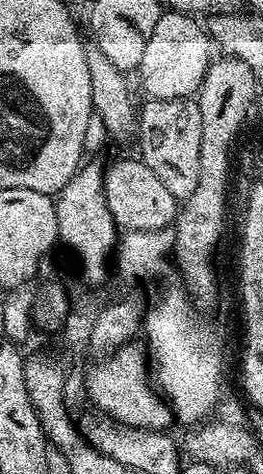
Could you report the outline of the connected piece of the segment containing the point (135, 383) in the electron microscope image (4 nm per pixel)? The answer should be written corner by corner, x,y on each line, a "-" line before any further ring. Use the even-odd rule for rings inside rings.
126,344
104,360
97,360
85,378
85,390
100,413
114,418
124,426
134,426
140,430
168,431
169,421
175,418
175,414
174,411
173,414
169,411
170,403
155,389
146,351
142,347
141,350
137,344

